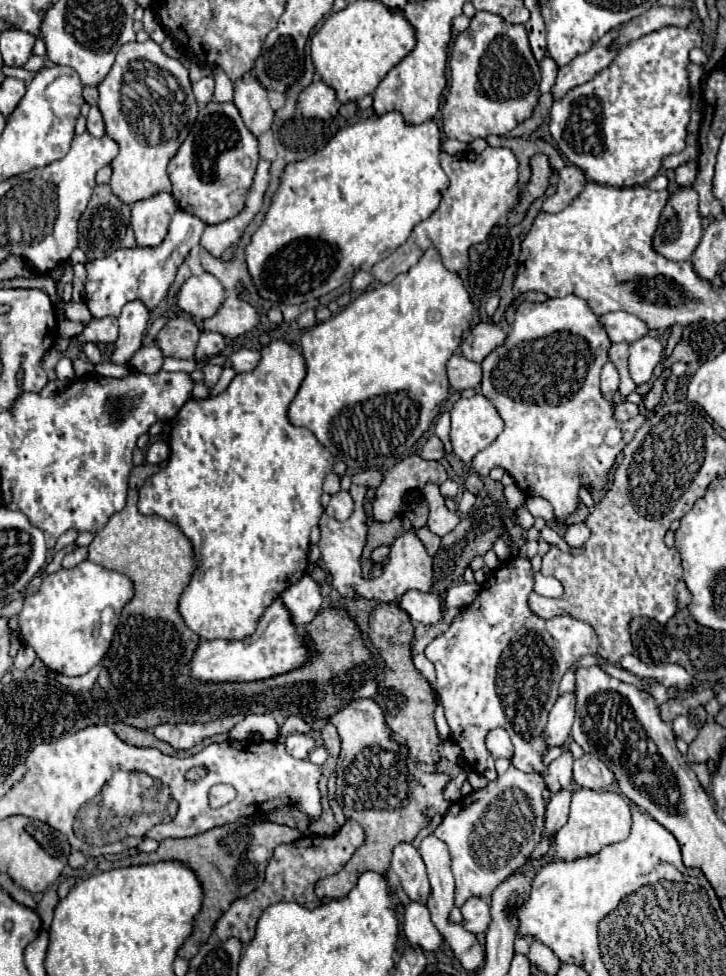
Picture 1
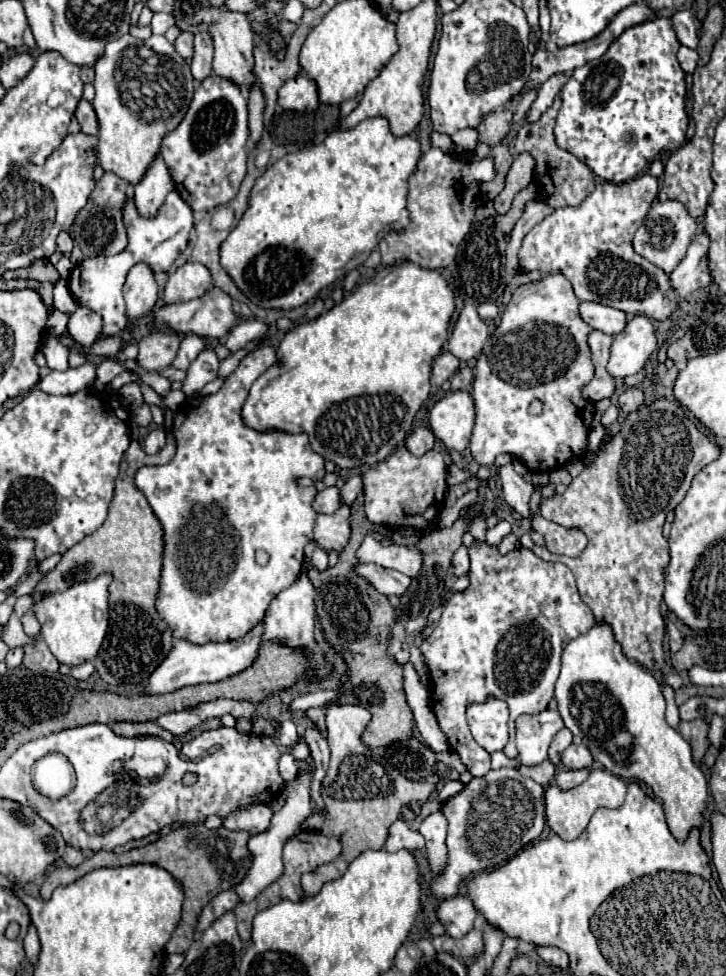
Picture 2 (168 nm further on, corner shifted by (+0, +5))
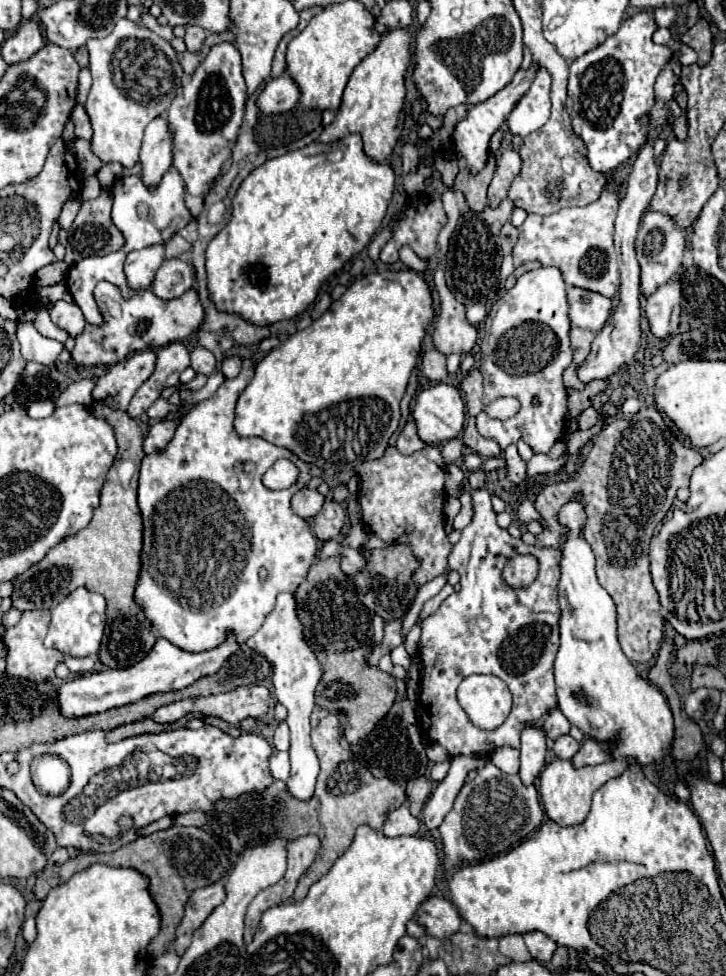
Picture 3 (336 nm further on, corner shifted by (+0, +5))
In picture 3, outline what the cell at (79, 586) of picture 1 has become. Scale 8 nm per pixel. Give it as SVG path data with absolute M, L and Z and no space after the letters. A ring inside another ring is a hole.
M85 587L75 589L57 607L51 609L51 625L45 637L45 647L57 649L69 657L89 657L99 653L101 637L105 631L105 599Z

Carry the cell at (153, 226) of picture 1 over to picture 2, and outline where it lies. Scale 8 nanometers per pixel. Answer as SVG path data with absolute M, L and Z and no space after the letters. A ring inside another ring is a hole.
M155 155L149 169L135 185L135 205L139 207L139 211L143 211L143 215L155 215L171 187L173 179L167 171L167 165L163 163L161 155Z

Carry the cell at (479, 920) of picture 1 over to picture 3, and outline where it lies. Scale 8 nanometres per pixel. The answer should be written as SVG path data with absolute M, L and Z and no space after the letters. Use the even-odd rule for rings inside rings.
M429 897L417 909L417 921L427 927L427 935L443 939L459 931L463 917L457 907L443 897Z

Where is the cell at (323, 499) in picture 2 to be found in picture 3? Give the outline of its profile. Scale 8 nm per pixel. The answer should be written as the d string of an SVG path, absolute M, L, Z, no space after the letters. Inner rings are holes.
M303 489L303 491L297 491L291 499L291 505L293 505L293 511L303 517L303 519L311 519L315 517L321 509L323 509L323 503L325 503L325 495L321 495L317 489Z

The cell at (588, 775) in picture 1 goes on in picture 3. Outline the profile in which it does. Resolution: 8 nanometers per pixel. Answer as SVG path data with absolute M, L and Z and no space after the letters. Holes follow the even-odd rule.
M563 735L563 737L559 737L557 741L555 741L555 745L553 745L553 751L555 751L555 755L559 757L559 759L571 759L573 755L575 755L575 751L579 751L579 743L571 737L571 735Z

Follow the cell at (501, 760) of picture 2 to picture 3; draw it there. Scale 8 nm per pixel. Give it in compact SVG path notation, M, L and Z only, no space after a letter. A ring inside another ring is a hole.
M463 755L451 759L451 769L449 769L447 777L429 795L425 809L423 809L423 823L427 825L429 831L437 829L443 823L445 815L451 811L453 801L455 801L459 789L463 787L467 773L484 767L488 761L486 757L463 757Z

